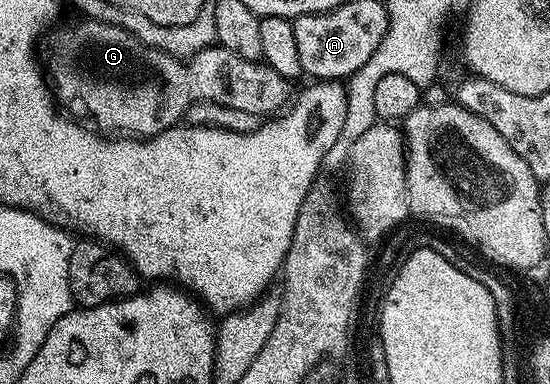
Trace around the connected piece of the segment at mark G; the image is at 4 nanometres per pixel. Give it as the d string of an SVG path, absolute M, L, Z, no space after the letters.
M85 17L77 19L77 23L68 23L65 27L57 26L47 36L49 39L44 47L44 55L42 47L42 63L50 76L55 102L77 120L87 120L86 117L89 115L93 119L91 122L101 132L115 133L120 137L148 139L152 135L162 133L168 127L177 126L183 120L180 118L196 102L200 105L214 102L217 108L229 107L227 110L232 113L241 111L244 115L272 117L289 102L293 94L293 84L290 80L279 75L267 63L243 59L230 53L230 49L225 47L215 45L204 48L185 61L183 58L176 58L170 53L143 44L138 37L134 37L118 25L103 24L102 21Z

